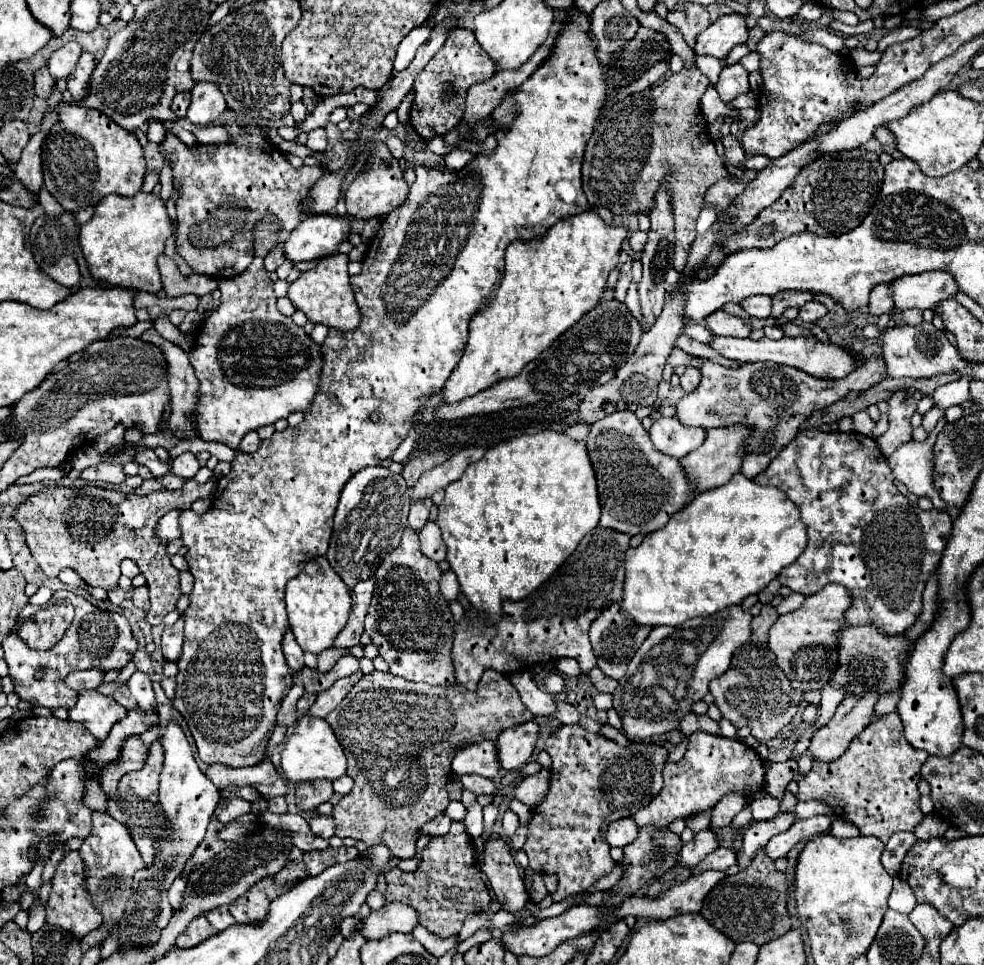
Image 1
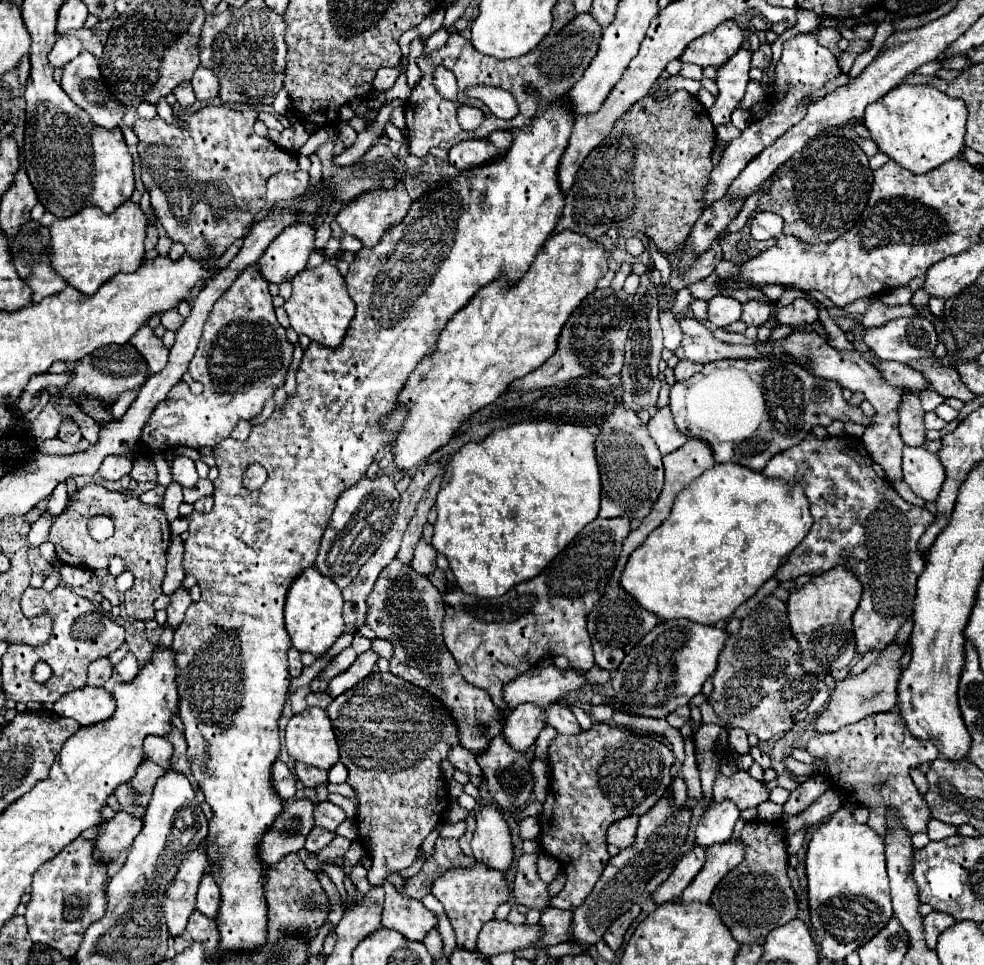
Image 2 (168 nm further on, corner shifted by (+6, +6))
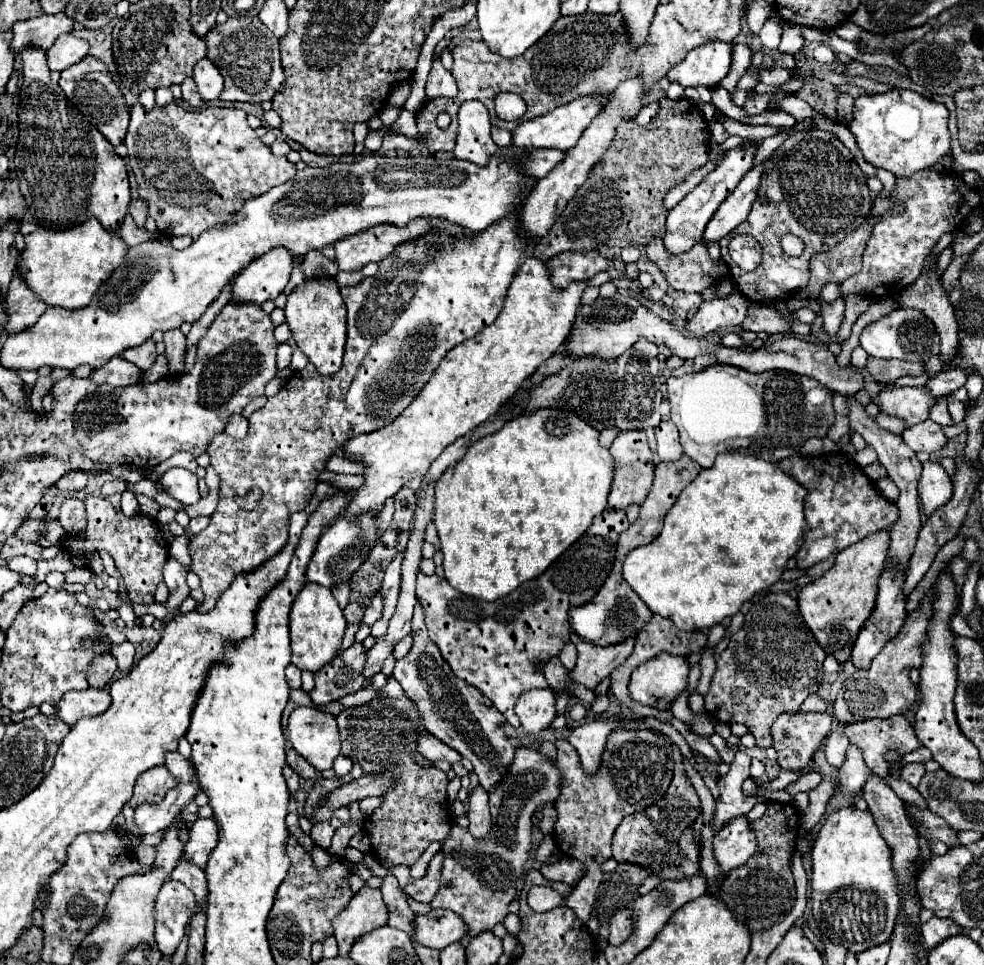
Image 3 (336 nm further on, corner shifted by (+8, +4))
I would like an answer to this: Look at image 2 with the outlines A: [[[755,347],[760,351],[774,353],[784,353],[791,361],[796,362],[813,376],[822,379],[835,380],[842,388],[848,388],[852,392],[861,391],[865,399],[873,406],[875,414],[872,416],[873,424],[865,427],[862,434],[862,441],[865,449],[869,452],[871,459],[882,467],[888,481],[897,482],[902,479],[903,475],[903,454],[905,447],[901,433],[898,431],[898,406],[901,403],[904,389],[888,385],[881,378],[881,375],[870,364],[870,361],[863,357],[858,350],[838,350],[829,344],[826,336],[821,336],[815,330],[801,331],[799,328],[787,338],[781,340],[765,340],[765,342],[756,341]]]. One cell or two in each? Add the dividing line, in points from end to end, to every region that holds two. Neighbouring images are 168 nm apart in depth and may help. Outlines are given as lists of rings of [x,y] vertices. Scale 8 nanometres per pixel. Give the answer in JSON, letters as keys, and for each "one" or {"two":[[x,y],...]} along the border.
{"A":"one"}

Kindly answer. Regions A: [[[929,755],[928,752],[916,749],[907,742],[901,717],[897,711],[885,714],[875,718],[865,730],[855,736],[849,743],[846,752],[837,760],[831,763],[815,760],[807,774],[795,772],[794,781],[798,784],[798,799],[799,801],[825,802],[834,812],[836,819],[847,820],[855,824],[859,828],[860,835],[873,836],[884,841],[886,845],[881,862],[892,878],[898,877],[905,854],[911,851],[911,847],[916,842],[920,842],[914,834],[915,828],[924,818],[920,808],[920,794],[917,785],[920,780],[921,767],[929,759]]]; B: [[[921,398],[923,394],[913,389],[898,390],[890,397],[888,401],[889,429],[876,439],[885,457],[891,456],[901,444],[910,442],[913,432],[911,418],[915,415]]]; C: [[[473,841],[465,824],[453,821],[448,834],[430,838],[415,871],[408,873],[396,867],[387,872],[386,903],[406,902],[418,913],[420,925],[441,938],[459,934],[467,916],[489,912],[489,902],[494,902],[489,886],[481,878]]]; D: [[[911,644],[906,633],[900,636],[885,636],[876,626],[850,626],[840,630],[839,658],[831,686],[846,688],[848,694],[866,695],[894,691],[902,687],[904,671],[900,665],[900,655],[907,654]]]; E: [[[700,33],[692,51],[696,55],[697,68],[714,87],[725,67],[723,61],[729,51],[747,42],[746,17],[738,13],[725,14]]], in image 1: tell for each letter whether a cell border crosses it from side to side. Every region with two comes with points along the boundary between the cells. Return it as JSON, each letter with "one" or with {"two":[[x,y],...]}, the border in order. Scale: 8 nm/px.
{"A":{"two":[[913,832],[908,830],[895,831],[885,842]]},"B":"one","C":"one","D":"one","E":{"two":[[696,56],[704,54],[713,55],[722,61]]}}

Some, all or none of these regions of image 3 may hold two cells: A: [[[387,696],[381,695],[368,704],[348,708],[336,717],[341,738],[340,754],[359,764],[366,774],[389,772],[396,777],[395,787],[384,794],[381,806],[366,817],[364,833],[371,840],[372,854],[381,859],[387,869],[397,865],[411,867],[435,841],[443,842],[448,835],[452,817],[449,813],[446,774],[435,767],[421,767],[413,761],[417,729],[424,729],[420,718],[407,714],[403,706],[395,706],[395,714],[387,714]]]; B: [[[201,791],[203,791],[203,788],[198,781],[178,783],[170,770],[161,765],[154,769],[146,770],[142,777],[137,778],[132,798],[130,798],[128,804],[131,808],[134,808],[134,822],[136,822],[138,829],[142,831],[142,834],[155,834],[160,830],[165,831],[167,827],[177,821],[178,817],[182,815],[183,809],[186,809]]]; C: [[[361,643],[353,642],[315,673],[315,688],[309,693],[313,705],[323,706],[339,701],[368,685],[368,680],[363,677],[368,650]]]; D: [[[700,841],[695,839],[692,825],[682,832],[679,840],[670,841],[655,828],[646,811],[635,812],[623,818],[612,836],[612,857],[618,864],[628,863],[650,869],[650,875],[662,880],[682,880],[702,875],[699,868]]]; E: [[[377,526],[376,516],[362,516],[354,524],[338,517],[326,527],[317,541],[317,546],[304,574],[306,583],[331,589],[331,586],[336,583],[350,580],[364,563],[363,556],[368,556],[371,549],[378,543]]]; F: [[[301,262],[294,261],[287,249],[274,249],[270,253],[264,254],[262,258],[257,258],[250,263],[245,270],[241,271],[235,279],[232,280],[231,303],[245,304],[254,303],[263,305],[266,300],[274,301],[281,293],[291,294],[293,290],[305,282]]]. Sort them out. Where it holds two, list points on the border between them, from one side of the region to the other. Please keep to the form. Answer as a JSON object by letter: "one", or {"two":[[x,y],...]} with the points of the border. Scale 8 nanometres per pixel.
{"A":"one","B":{"two":[[177,782],[156,803],[143,802],[134,808]]},"C":"one","D":"one","E":"one","F":{"two":[[295,263],[290,271],[288,281],[284,285],[283,292]]}}

